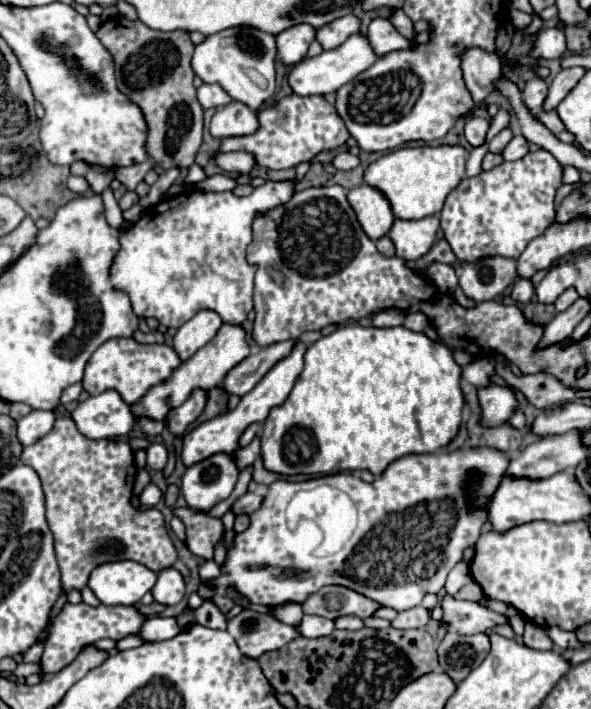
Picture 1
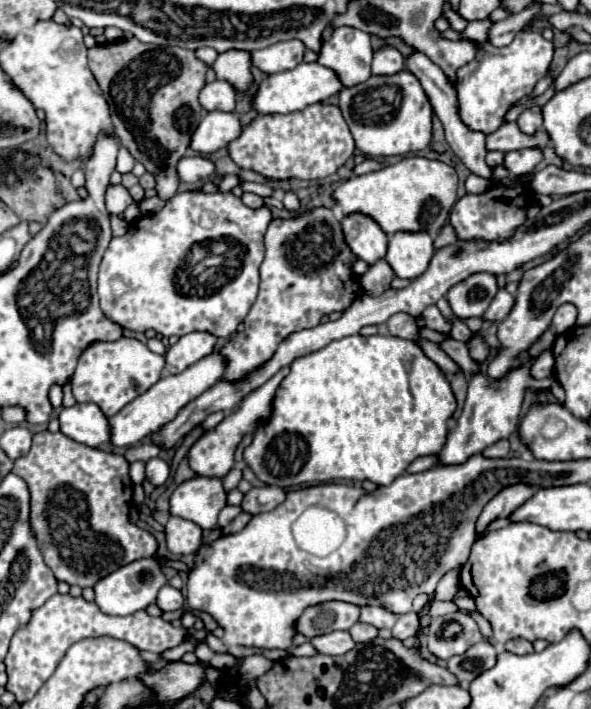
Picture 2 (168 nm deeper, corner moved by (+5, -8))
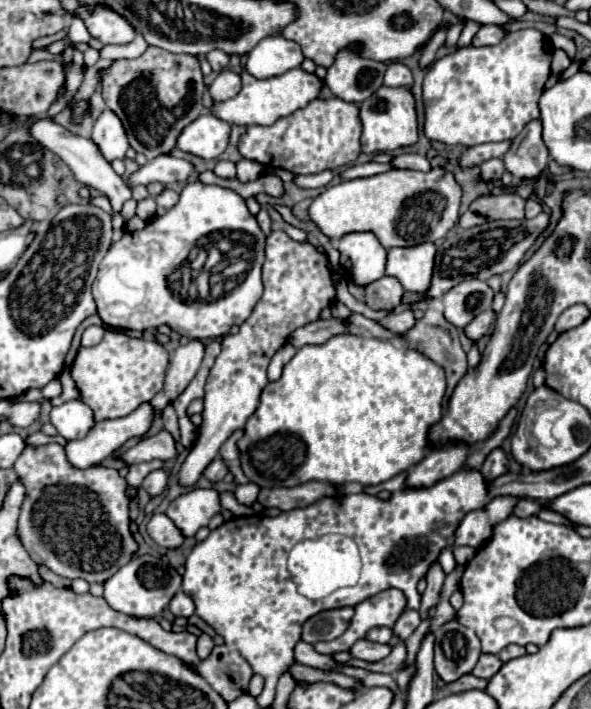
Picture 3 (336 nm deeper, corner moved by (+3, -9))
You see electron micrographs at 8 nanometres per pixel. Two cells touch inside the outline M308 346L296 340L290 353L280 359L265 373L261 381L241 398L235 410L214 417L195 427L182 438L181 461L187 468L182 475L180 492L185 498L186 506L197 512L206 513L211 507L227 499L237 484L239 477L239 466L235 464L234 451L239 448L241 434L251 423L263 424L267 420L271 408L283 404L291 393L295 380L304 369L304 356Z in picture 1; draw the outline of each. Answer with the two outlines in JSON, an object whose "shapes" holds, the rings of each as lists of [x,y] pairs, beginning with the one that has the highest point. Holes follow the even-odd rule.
{"shapes":[[[[296,340],[290,353],[283,359],[280,359],[265,373],[261,381],[241,398],[235,410],[228,410],[228,413],[214,417],[210,421],[205,421],[195,427],[193,431],[187,433],[182,438],[183,448],[181,449],[181,461],[185,467],[204,461],[214,453],[234,454],[239,448],[239,439],[241,434],[246,431],[246,427],[251,423],[263,424],[267,420],[271,408],[283,404],[291,393],[295,380],[304,369],[304,356],[308,346],[301,341]]],[[[214,453],[186,468],[180,492],[186,506],[204,513],[231,495],[240,473],[234,457],[228,453]]]]}

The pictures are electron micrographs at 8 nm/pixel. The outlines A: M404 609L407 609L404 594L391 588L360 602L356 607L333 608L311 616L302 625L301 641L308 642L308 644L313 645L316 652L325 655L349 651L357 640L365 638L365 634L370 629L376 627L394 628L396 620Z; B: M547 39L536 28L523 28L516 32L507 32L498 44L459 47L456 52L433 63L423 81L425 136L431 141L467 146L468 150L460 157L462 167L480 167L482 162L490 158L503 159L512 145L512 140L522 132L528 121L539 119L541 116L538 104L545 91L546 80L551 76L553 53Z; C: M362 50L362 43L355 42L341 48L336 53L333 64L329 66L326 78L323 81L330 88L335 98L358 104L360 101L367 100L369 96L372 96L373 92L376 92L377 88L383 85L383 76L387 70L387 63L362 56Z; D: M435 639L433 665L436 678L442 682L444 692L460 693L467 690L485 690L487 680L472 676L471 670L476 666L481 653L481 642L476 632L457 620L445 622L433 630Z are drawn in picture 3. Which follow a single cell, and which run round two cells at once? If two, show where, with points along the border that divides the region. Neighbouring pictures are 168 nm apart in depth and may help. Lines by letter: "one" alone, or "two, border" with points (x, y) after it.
A: two, border (354, 607), (353, 615), (347, 627), (338, 637), (331, 640), (316, 641), (313, 645)
B: two, border (511, 141), (509, 139), (502, 139), (478, 143), (468, 147)
C: one
D: two, border (470, 673), (468, 672), (451, 681), (442, 683)

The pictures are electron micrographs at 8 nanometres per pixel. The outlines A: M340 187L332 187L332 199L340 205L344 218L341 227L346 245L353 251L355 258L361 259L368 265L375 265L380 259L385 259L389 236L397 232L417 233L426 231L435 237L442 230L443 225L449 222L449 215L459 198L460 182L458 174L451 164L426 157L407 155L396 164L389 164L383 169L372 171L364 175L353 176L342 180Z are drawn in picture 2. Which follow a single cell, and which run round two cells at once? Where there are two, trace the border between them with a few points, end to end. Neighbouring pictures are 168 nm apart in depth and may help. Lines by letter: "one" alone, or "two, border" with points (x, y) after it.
A: two, border (344, 216), (352, 213), (369, 216), (388, 236)

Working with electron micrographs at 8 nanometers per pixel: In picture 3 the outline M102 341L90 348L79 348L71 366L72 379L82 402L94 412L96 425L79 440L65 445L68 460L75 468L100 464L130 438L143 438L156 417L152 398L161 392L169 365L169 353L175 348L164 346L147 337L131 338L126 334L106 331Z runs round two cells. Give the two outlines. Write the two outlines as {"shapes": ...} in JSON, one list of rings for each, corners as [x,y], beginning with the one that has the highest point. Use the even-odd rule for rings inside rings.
{"shapes":[[[[106,331],[102,341],[90,348],[79,348],[71,366],[72,379],[82,402],[90,406],[97,422],[122,418],[140,404],[152,401],[165,384],[169,353],[175,348],[164,346],[147,337],[131,338],[126,334]]],[[[148,401],[140,404],[136,410],[133,410],[127,416],[97,422],[94,428],[83,439],[71,440],[66,443],[65,449],[70,464],[75,468],[83,469],[102,463],[104,459],[119,449],[120,446],[123,446],[125,442],[128,442],[130,438],[146,437],[146,433],[150,430],[152,424],[154,424],[155,417],[156,412],[154,411],[154,407],[152,407],[151,401]]]]}

